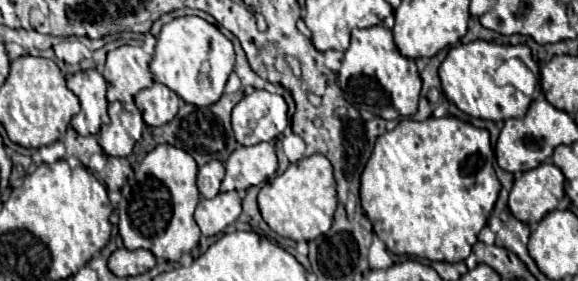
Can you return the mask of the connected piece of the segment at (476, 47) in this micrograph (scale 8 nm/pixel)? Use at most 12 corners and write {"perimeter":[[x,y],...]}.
{"perimeter":[[456,45],[440,65],[460,111],[522,119],[532,97],[494,83],[510,57],[540,73],[526,45]]}

